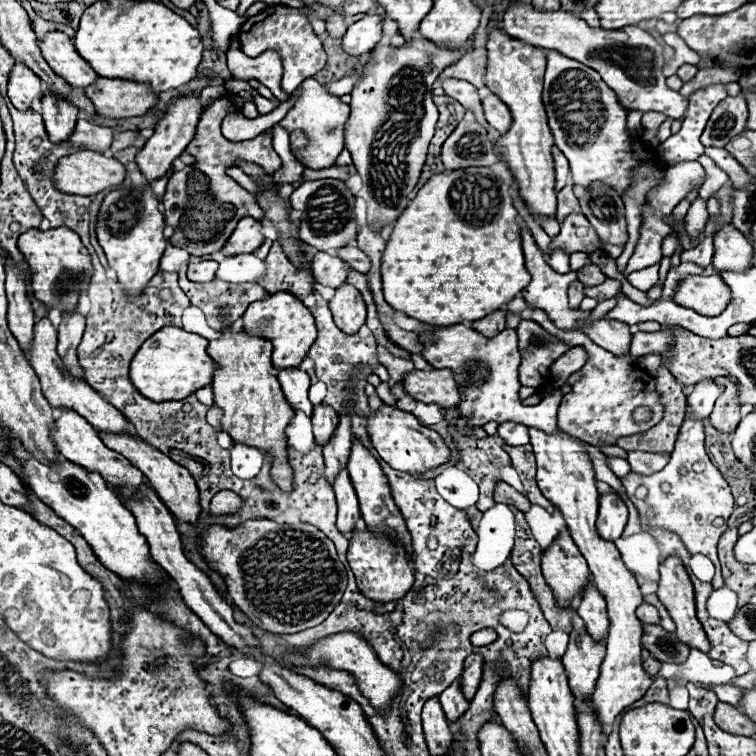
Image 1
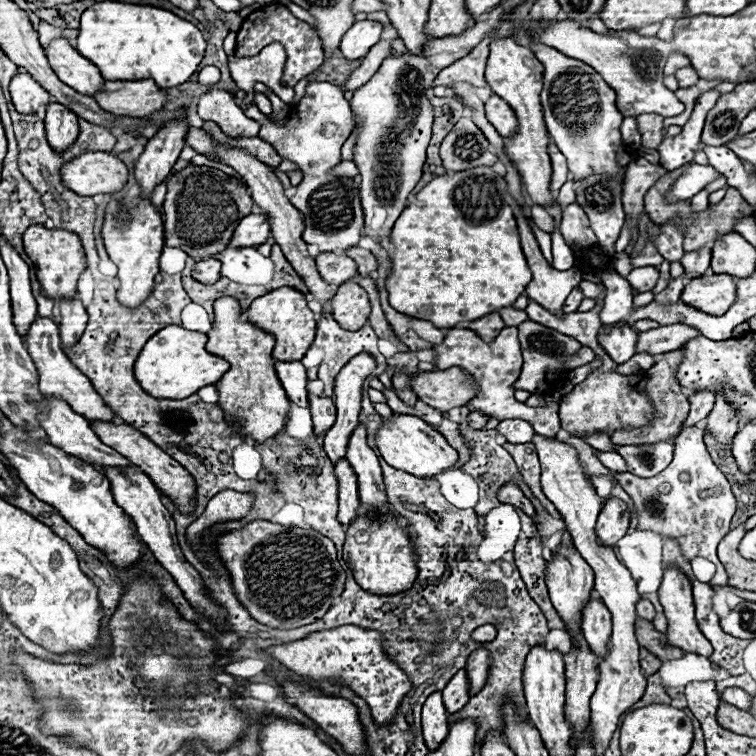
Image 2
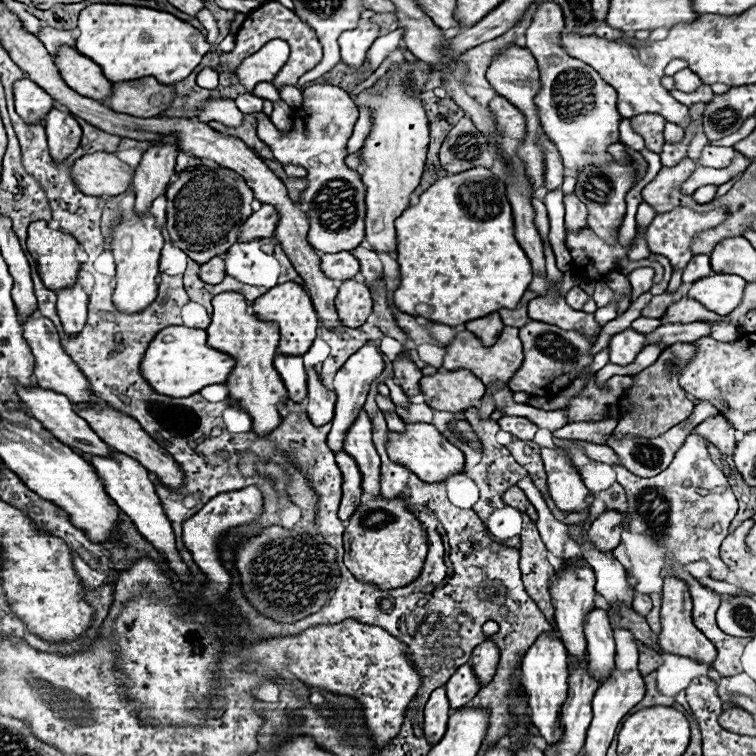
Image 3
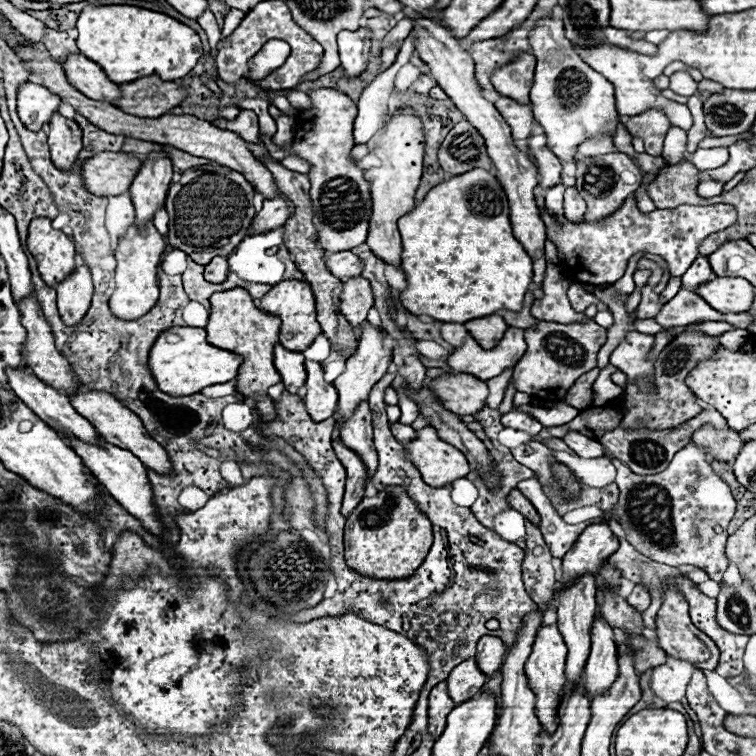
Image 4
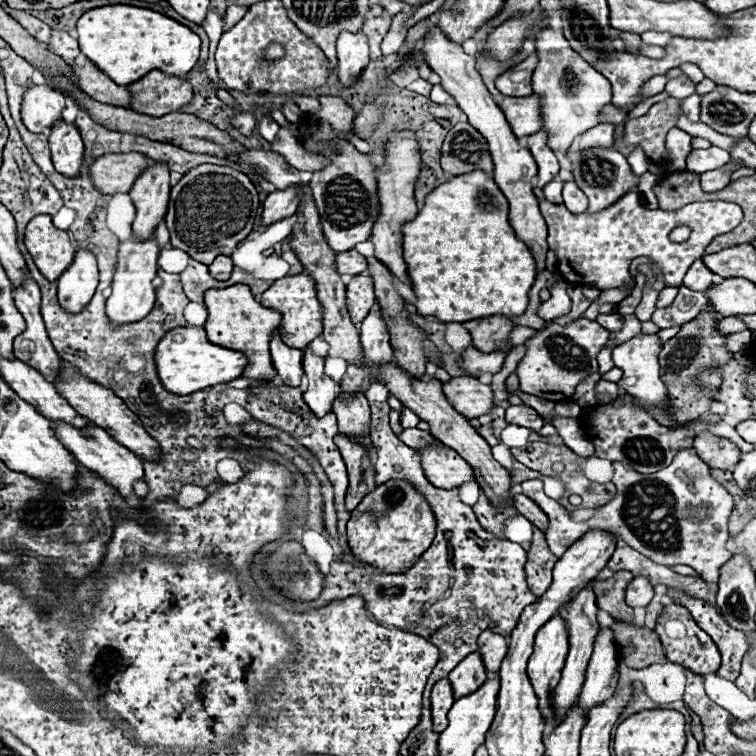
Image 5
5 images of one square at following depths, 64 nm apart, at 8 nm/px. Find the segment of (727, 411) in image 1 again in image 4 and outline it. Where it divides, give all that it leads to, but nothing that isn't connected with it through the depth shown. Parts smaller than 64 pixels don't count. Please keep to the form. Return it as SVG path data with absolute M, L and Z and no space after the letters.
M704 424L694 432L694 442L698 442L698 446L708 450L708 460L718 458L720 462L726 464L734 462L738 450L742 448L742 440L738 432L734 432L732 428L716 430L710 424Z

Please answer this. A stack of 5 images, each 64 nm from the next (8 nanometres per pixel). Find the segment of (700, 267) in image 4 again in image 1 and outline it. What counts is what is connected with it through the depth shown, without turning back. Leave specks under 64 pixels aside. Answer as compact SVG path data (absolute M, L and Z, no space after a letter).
M706 236L696 248L682 252L682 262L696 262L700 266L710 266L714 256L714 246L712 246L712 238Z

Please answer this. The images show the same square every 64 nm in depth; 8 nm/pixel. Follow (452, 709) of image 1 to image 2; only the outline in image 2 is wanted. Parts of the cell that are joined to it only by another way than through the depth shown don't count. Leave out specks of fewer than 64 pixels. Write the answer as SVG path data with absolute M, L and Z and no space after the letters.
M460 670L460 672L448 682L448 686L442 690L442 700L444 700L444 706L446 706L448 714L456 714L458 710L462 710L462 708L466 706L466 702L470 700L470 696L468 696L466 670Z

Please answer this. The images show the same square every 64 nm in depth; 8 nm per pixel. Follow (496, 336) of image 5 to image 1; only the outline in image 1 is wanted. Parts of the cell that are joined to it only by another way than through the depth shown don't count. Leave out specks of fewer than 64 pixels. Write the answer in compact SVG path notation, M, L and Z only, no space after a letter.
M494 310L492 314L488 314L480 320L474 320L472 328L486 334L486 336L494 336L494 334L504 330L504 324L506 324L506 312L504 310Z

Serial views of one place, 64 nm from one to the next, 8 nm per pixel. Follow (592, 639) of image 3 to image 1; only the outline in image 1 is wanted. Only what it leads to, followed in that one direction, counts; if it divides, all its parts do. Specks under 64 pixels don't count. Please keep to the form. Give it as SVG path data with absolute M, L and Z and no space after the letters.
M588 582L588 586L584 588L580 606L578 606L578 614L586 622L586 628L592 638L596 638L596 640L606 638L608 628L610 628L610 620L606 614L606 598L600 594L600 590L596 588L594 582Z

